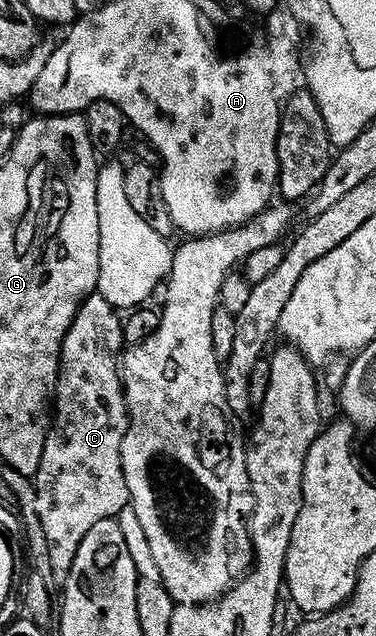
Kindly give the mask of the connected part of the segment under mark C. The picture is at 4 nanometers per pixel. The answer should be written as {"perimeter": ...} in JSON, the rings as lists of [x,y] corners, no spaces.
{"perimeter":[[[94,294],[88,296],[88,298],[81,303],[80,310],[75,314],[75,322],[63,342],[61,369],[57,375],[55,411],[51,416],[49,437],[43,446],[43,462],[39,462],[39,470],[35,477],[35,513],[39,518],[39,522],[42,523],[43,532],[46,534],[48,549],[51,554],[51,568],[54,570],[53,579],[57,582],[64,582],[65,579],[69,577],[71,566],[75,566],[75,554],[79,550],[83,538],[87,538],[87,530],[91,530],[91,526],[95,526],[95,522],[103,522],[104,520],[120,517],[122,510],[130,507],[127,478],[123,474],[123,454],[121,453],[123,450],[123,442],[125,441],[125,429],[129,427],[129,408],[125,404],[125,385],[121,383],[121,373],[119,371],[119,357],[126,347],[125,335],[121,329],[122,323],[122,313],[118,311],[118,309],[113,308],[111,302],[107,302],[107,298],[103,298],[99,294]]]}

